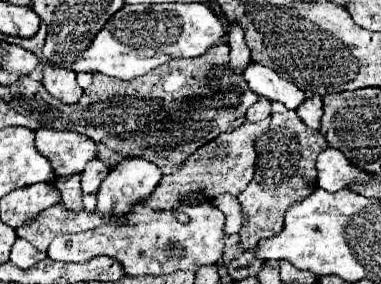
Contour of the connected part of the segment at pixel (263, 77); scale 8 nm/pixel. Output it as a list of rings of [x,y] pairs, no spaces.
[[[251,63],[245,69],[243,77],[253,93],[267,97],[271,101],[279,101],[287,109],[297,109],[307,99],[307,95],[297,85],[281,79],[275,71],[271,71],[271,67]]]

